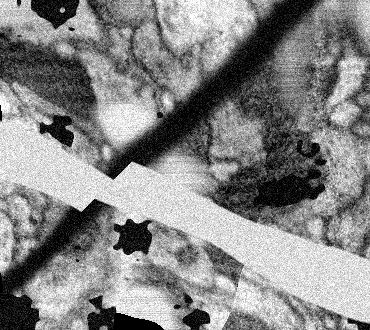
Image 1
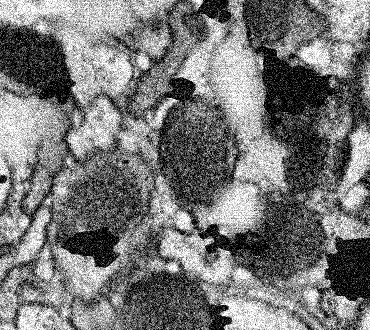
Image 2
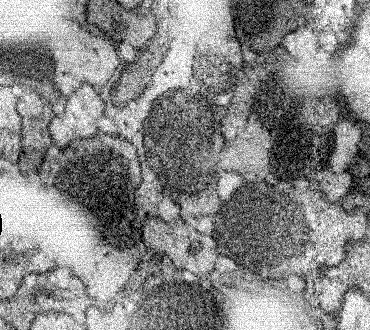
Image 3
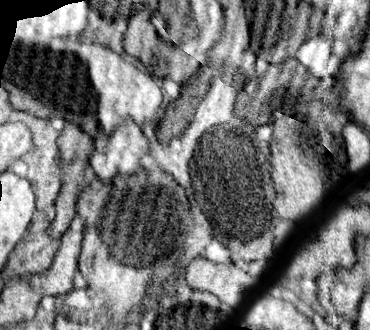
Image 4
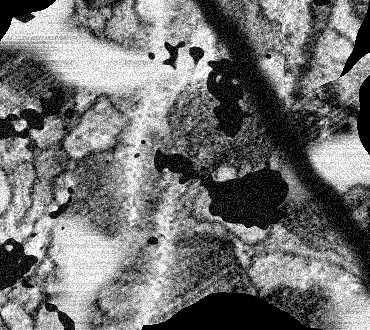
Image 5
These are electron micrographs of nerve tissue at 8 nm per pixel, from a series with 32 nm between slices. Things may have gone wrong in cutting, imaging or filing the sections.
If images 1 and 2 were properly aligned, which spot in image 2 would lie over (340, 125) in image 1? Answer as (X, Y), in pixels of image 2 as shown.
(350, 212)

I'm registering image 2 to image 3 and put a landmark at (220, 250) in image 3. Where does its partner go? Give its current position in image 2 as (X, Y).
(235, 259)

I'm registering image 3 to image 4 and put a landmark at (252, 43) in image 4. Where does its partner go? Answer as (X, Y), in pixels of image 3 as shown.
(236, 29)

